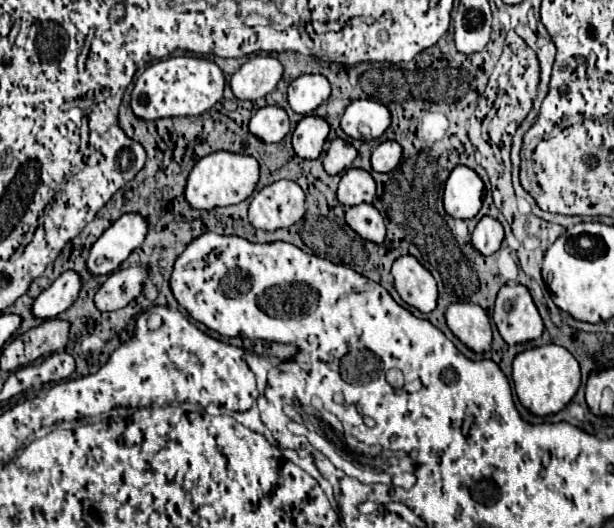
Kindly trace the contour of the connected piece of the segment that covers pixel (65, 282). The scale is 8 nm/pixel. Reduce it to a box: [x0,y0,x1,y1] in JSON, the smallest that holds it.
[32,271,82,319]

